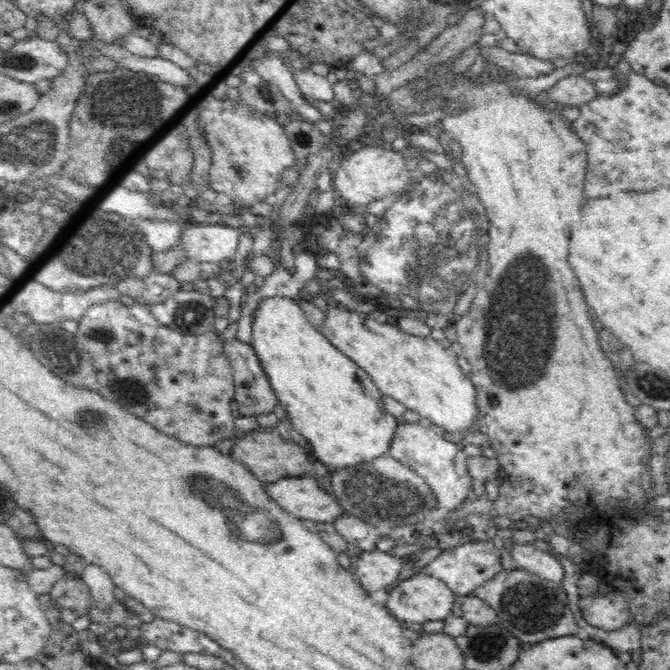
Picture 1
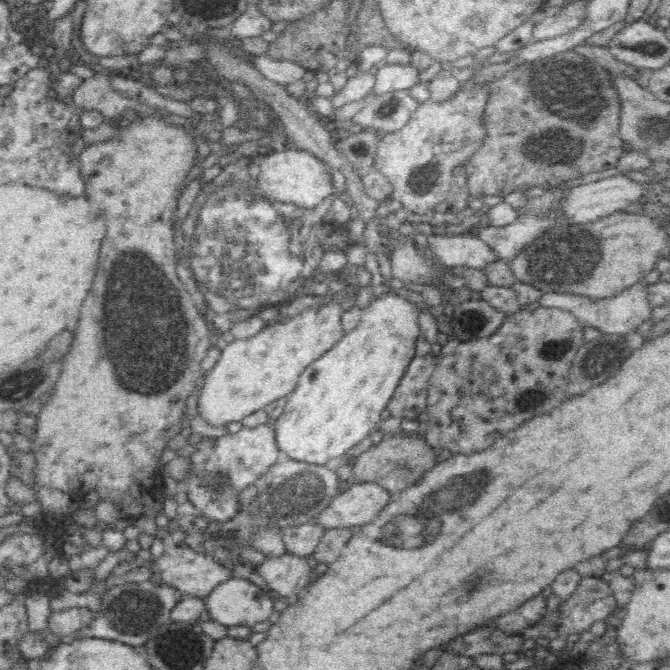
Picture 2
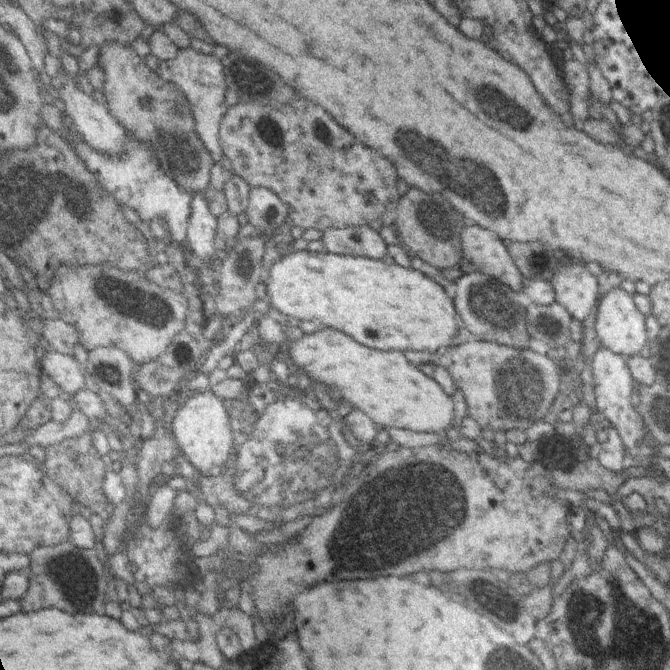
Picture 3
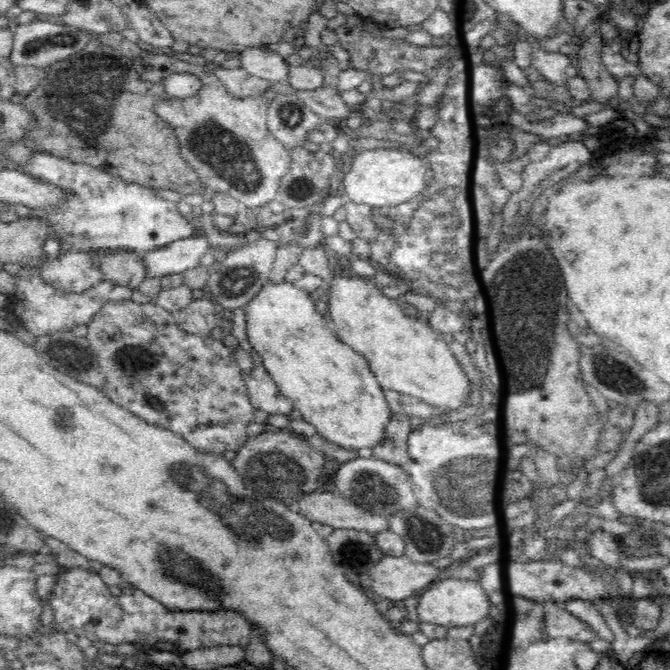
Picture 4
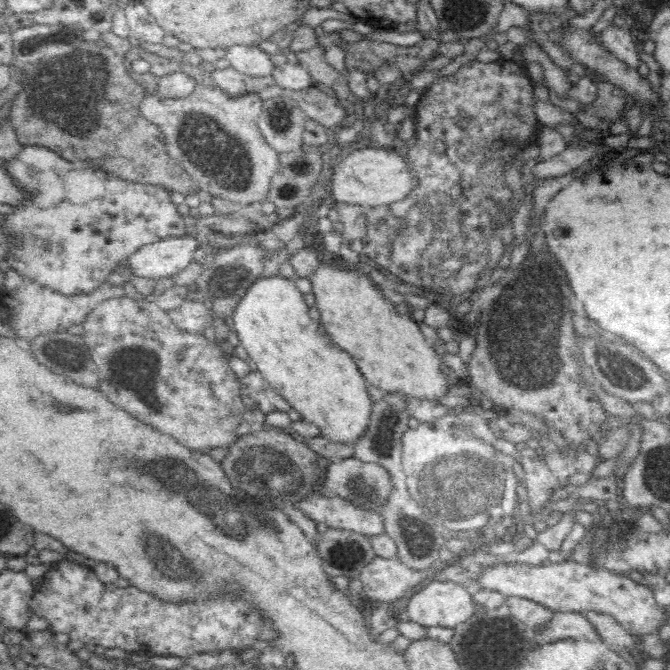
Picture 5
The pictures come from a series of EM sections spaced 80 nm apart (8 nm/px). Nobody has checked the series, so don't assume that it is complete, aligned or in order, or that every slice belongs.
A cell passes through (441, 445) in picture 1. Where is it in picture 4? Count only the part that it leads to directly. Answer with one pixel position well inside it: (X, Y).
(469, 476)

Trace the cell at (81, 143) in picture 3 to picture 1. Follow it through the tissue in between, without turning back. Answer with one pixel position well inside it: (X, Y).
(161, 236)

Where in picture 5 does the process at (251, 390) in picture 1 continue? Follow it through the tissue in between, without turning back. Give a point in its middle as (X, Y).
(256, 393)

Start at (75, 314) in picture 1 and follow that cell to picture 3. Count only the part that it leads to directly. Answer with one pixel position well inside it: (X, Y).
(202, 77)

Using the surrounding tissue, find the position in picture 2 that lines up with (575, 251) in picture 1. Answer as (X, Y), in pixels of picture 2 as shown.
(89, 256)

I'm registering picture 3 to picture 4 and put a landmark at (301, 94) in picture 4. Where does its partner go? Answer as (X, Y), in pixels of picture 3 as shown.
(95, 388)

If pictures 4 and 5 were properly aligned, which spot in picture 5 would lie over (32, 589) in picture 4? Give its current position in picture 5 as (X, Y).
(28, 589)

